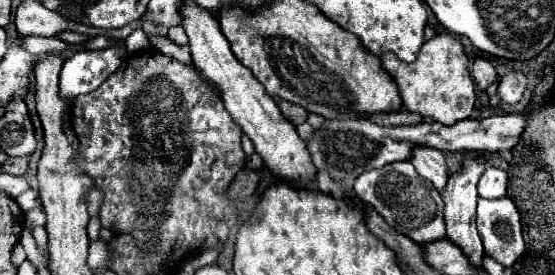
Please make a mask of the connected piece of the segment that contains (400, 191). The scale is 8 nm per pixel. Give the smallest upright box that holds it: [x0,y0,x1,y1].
[353,161,445,245]

